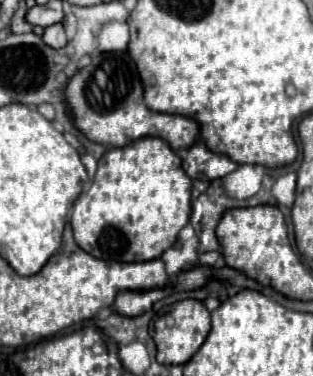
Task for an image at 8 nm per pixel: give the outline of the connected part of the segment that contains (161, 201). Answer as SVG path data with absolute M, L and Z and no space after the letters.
M143 137L143 139L137 139L133 141L131 145L127 147L119 147L119 149L109 149L101 159L99 159L99 167L97 167L97 173L95 173L95 179L91 183L91 187L79 195L79 199L75 201L73 205L73 215L71 215L71 227L73 227L73 235L75 235L75 241L77 245L87 251L89 255L93 257L99 257L99 259L105 259L105 261L151 261L151 259L157 259L161 257L163 251L167 251L179 237L179 231L189 223L189 217L191 217L191 177L183 171L181 167L181 157L169 147L167 141L159 139L159 137Z

